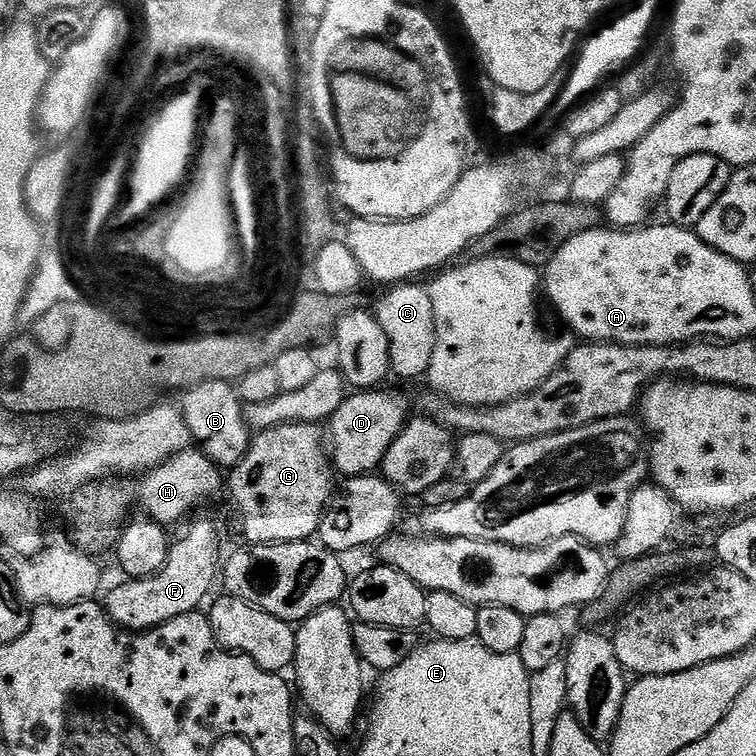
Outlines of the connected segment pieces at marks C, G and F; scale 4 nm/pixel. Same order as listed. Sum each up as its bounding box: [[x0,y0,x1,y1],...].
[[374,282,436,380],[226,424,334,545],[103,520,222,632]]

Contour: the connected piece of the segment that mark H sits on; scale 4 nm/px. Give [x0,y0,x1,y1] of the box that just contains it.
[140,446,222,526]

